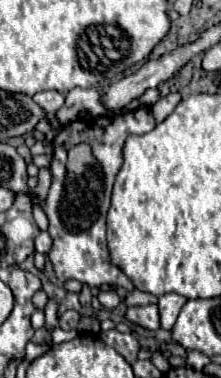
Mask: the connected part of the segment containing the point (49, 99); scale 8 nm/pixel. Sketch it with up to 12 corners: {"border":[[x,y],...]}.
{"border":[[60,92],[34,94],[36,104],[46,110],[50,126],[58,128],[54,112],[62,108]]}

